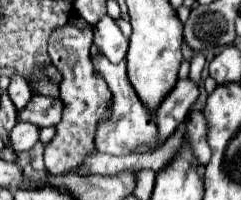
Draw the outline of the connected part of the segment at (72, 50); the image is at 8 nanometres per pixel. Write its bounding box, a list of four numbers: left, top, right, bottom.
[45,24,111,174]

